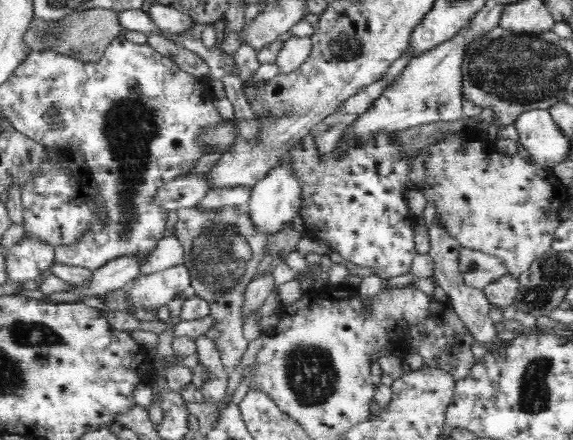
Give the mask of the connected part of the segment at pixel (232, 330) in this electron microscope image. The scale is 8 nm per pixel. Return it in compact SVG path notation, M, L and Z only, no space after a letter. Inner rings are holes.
M224 206L223 208L220 208L219 210L205 210L205 209L197 209L197 207L193 208L180 208L178 210L178 221L176 225L173 227L173 233L175 237L177 237L177 240L179 240L179 243L183 245L184 248L184 265L186 268L188 268L189 275L192 280L191 286L195 290L195 294L203 300L206 300L209 303L210 306L210 316L215 319L215 326L214 329L220 332L220 336L215 339L215 345L217 345L217 349L219 349L219 353L221 353L221 361L222 366L224 368L237 368L239 364L241 364L241 360L245 354L247 354L247 348L248 348L248 340L244 338L243 335L243 326L244 321L241 314L241 304L243 304L243 296L245 294L245 290L247 288L247 285L254 279L254 277L258 274L258 266L260 261L263 259L263 250L265 250L265 246L267 246L267 235L260 233L255 229L255 225L253 225L253 221L249 219L249 213L243 213L241 209L238 209L238 207L232 207L232 206Z

